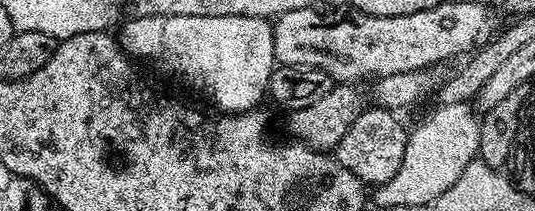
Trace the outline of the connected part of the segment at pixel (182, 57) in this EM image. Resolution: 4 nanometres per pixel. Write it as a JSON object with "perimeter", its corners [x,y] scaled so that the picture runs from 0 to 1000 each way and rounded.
{"perimeter":[[[284,76],[230,100],[224,194],[230,237],[260,299],[282,294],[310,351],[342,370],[379,427],[409,526],[454,540],[499,460],[516,308],[512,128],[479,76]]]}

